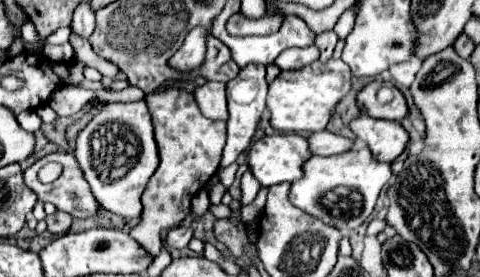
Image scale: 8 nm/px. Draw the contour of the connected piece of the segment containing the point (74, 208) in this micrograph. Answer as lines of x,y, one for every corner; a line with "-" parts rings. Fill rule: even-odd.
54,152
40,158
24,172
24,184
38,196
38,200
52,202
58,210
68,212
76,218
86,218
88,214
96,212
96,200
72,154
-
48,162
60,162
64,168
62,176
52,184
40,184
38,170

